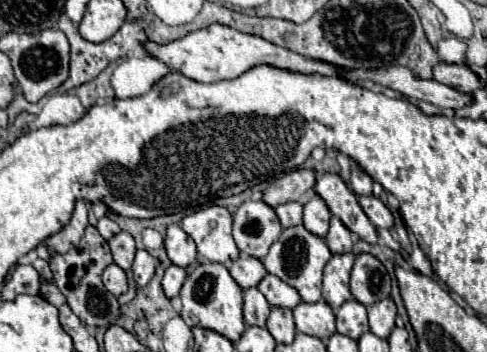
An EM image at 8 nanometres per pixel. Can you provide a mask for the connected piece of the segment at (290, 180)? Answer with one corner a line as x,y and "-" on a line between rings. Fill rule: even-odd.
306,168
290,170
280,178
276,178
266,188
266,194
262,196
262,200
274,208
282,202
300,200
304,194
308,194
314,188
314,184
316,184
316,170
306,170

